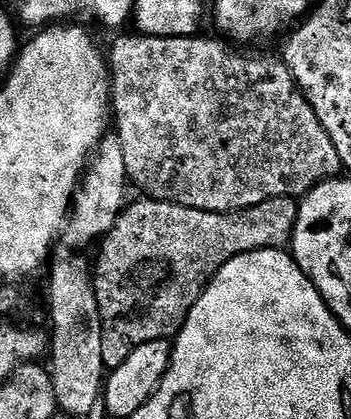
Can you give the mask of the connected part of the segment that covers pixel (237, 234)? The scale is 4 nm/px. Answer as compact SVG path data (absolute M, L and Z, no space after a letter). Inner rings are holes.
M142 197L139 200L139 203L131 202L123 210L122 214L119 215L118 220L114 222L112 229L106 235L102 236L96 247L96 250L98 250L98 260L93 260L92 263L94 293L98 298L98 312L102 314L102 335L106 339L106 365L110 369L119 367L124 361L128 361L128 353L140 349L140 345L148 345L148 341L156 341L157 339L173 340L178 332L182 330L182 326L192 309L192 305L196 305L196 301L206 291L208 284L214 280L216 272L228 261L232 261L238 255L243 255L249 251L281 251L289 248L294 238L294 226L296 225L299 204L298 199L276 197L243 211L212 213L204 209L192 209L184 205L165 203L163 199Z

